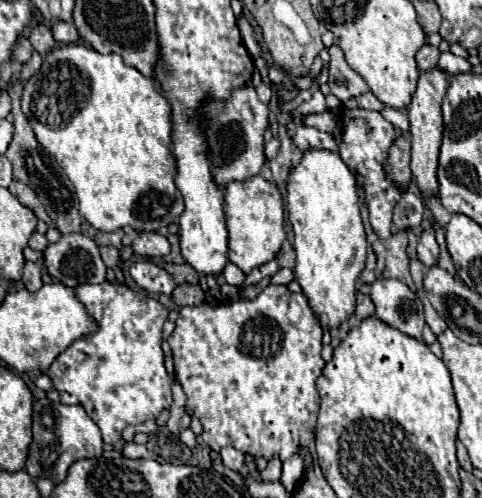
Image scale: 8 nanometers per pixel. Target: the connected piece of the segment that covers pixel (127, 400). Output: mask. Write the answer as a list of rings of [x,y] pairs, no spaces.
[[[81,284],[75,288],[75,292],[77,298],[85,304],[91,318],[99,324],[99,330],[89,338],[73,342],[65,352],[61,352],[47,374],[53,380],[55,390],[61,394],[61,402],[79,402],[89,418],[99,426],[103,442],[115,444],[121,438],[125,426],[157,418],[163,408],[169,408],[165,392],[167,388],[171,388],[171,382],[163,366],[161,350],[161,330],[169,316],[169,310],[159,300],[147,296],[145,292],[133,292],[125,284]]]

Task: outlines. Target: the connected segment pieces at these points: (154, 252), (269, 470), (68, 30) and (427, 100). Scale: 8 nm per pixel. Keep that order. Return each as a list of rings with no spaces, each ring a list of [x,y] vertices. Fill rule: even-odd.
[[[143,232],[139,234],[133,244],[131,244],[133,252],[137,256],[143,258],[157,258],[157,256],[167,256],[171,252],[171,244],[165,236],[157,234],[157,232]]]
[[[273,458],[269,460],[269,466],[261,472],[261,480],[263,482],[277,482],[281,478],[281,460]]]
[[[53,22],[53,38],[59,44],[71,44],[71,42],[79,42],[79,34],[73,22]]]
[[[433,68],[419,74],[417,90],[409,104],[409,122],[411,122],[411,172],[425,196],[437,194],[437,158],[443,134],[443,116],[441,116],[441,102],[449,86],[449,74],[441,68]]]

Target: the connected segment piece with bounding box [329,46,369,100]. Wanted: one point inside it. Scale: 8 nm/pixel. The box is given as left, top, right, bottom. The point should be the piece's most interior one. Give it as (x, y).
(345, 83)

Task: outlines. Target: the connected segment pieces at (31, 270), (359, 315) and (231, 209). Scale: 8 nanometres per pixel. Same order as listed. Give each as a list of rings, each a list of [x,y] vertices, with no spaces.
[[[27,260],[25,266],[23,266],[23,284],[25,284],[25,288],[29,292],[37,292],[43,286],[39,266],[35,262],[31,262],[31,260]]]
[[[359,292],[357,294],[357,306],[355,306],[355,318],[357,320],[363,320],[363,318],[369,318],[373,314],[375,314],[375,306],[373,306],[371,298]]]
[[[253,176],[243,182],[231,182],[225,188],[225,218],[229,230],[229,260],[239,266],[245,274],[253,268],[269,262],[281,250],[285,242],[283,230],[283,198],[275,184],[267,182],[263,176]]]

